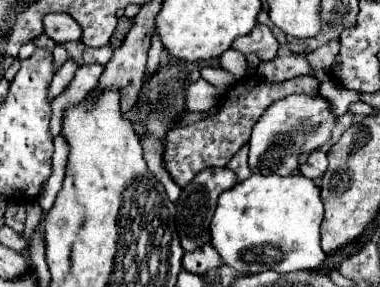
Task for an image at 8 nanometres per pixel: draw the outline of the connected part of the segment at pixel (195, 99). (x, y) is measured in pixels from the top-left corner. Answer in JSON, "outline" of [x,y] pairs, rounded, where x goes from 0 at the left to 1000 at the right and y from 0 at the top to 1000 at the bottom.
{"outline":[[[521,279],[489,314],[489,376],[495,390],[547,390],[563,369],[563,300],[542,279]]]}

